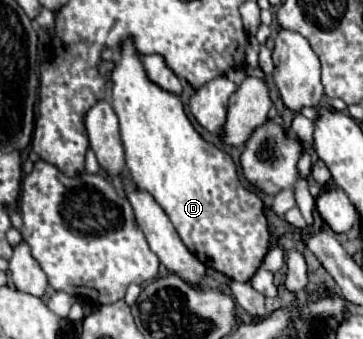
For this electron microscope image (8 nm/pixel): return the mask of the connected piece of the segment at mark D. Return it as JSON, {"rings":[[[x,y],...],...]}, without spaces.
{"rings":[[[125,38],[119,46],[119,60],[111,72],[111,102],[119,118],[121,140],[125,148],[125,164],[133,182],[153,194],[157,204],[171,218],[183,244],[205,264],[211,266],[231,280],[249,282],[257,272],[261,260],[269,248],[269,230],[263,214],[263,204],[257,194],[245,190],[237,178],[235,162],[229,154],[221,152],[213,144],[207,144],[193,128],[185,116],[183,104],[177,94],[159,88],[147,78],[147,72],[141,62],[141,54],[135,48],[133,38]]]}

